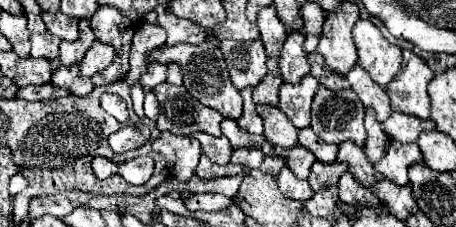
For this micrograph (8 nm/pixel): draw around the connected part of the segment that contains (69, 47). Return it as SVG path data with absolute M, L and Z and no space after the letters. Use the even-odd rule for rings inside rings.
M83 18L79 22L79 40L75 42L61 42L61 50L59 50L59 62L65 66L71 64L79 64L79 60L83 60L87 48L91 46L91 42L95 40L95 34L89 28L89 20Z

